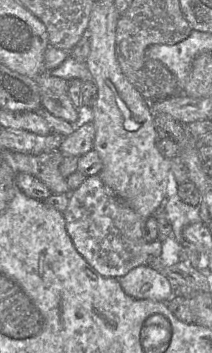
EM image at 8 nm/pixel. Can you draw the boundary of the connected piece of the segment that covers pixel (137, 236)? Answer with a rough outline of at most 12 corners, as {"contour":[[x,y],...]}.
{"contour":[[87,176],[62,214],[74,247],[104,277],[149,265],[162,242]]}

